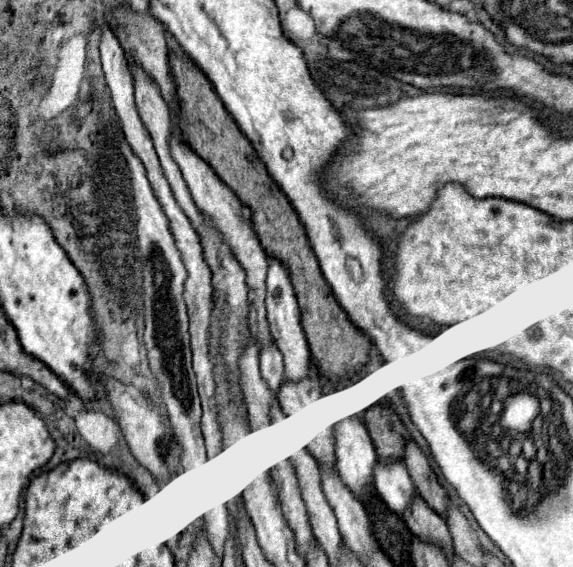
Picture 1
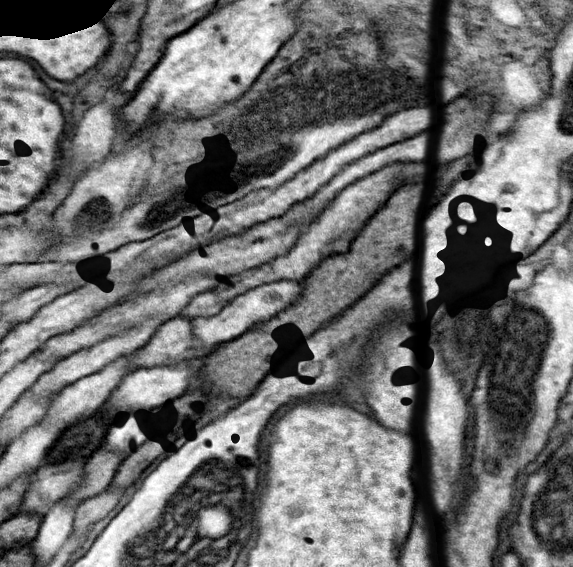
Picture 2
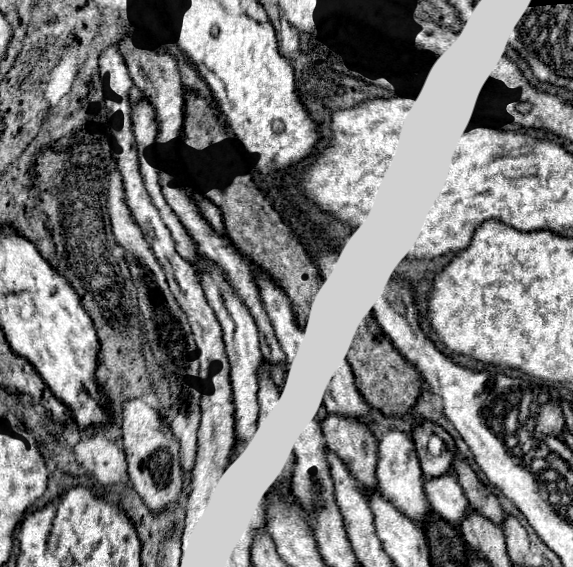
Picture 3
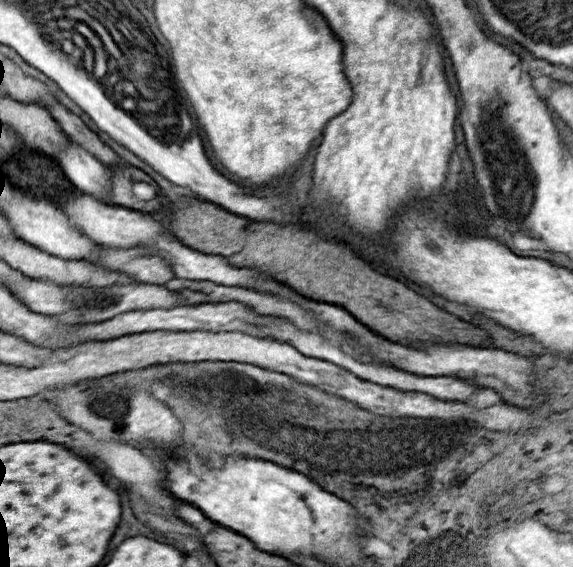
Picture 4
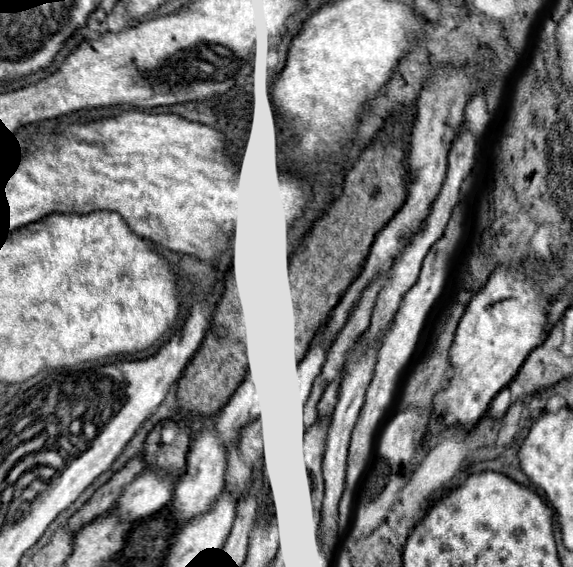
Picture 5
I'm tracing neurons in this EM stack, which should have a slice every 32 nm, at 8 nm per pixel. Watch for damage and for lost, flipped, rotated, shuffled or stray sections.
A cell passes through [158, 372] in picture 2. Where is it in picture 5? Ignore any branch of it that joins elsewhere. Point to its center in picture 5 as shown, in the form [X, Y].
[197, 489]

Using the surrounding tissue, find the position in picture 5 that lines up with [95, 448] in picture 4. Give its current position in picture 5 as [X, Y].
[419, 496]

